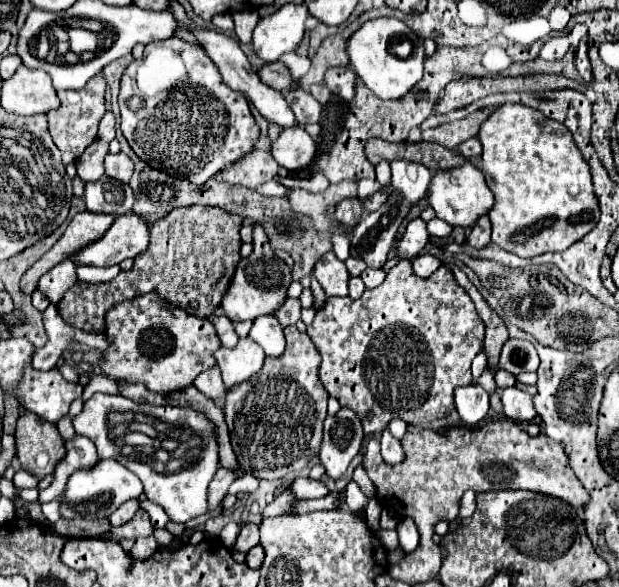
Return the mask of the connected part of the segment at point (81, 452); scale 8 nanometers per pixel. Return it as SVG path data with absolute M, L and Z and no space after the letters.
M76 435L74 439L66 441L66 457L58 463L56 473L54 473L54 483L46 489L40 491L38 501L48 503L54 497L58 497L62 491L66 491L66 481L74 469L92 469L100 461L94 443L88 437Z

